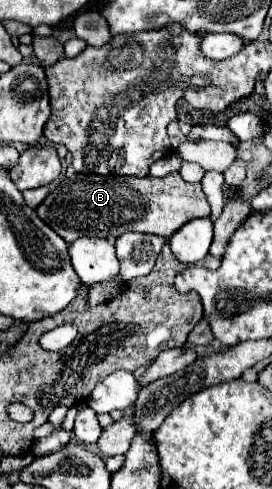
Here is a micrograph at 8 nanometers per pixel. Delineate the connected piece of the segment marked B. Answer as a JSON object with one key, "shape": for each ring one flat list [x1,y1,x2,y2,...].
{"shape":[[73,174,55,184,35,212,71,244,85,234,95,238,119,238,125,232,147,232,169,238,189,220,207,218,211,206,201,190,201,182,185,182,179,174,169,174,167,178]]}

